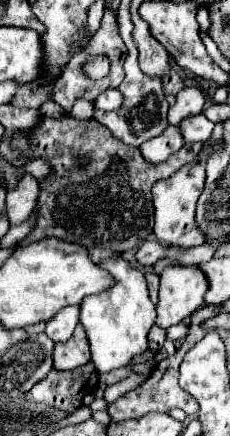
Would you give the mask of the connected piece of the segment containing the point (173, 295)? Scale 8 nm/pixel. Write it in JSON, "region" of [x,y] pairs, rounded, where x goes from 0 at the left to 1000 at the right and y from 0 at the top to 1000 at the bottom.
{"region":[[[752,603],[700,626],[691,695],[674,741],[709,755],[804,736],[839,713],[891,700],[883,681],[909,663],[909,640],[865,608]]]}

